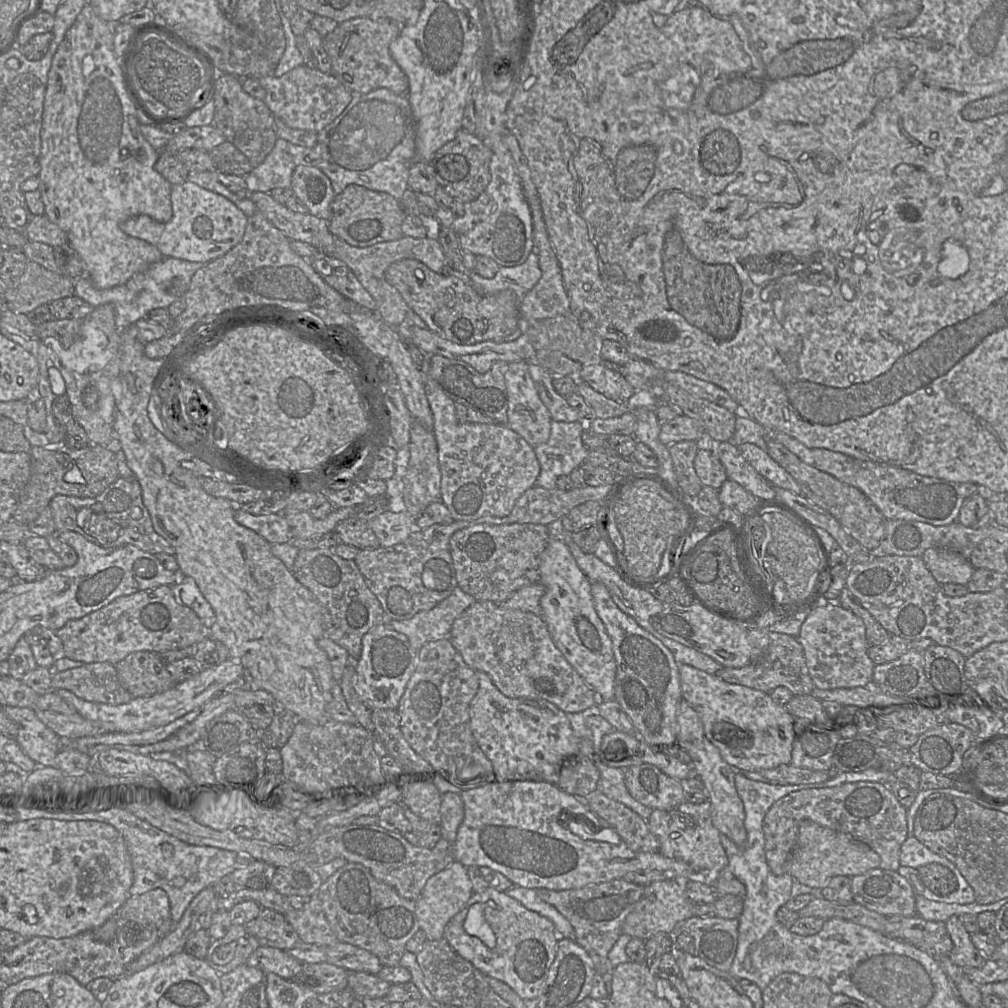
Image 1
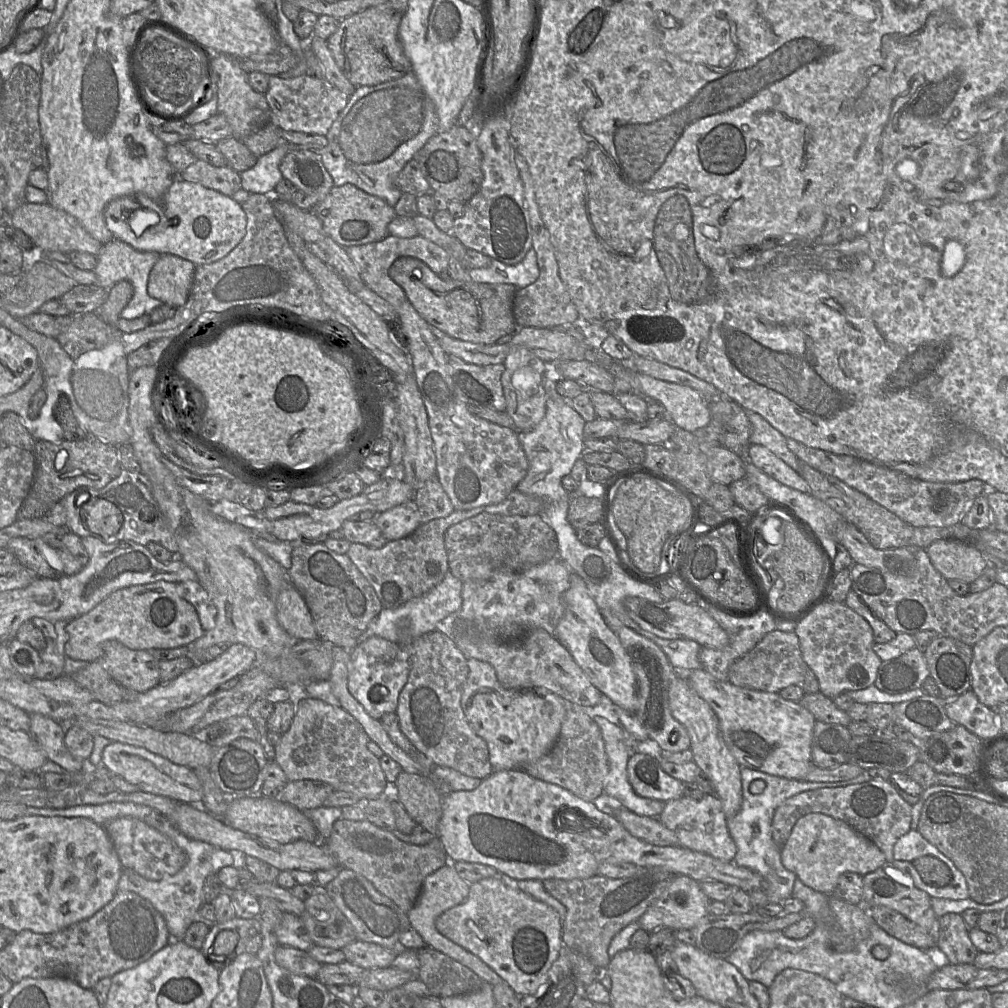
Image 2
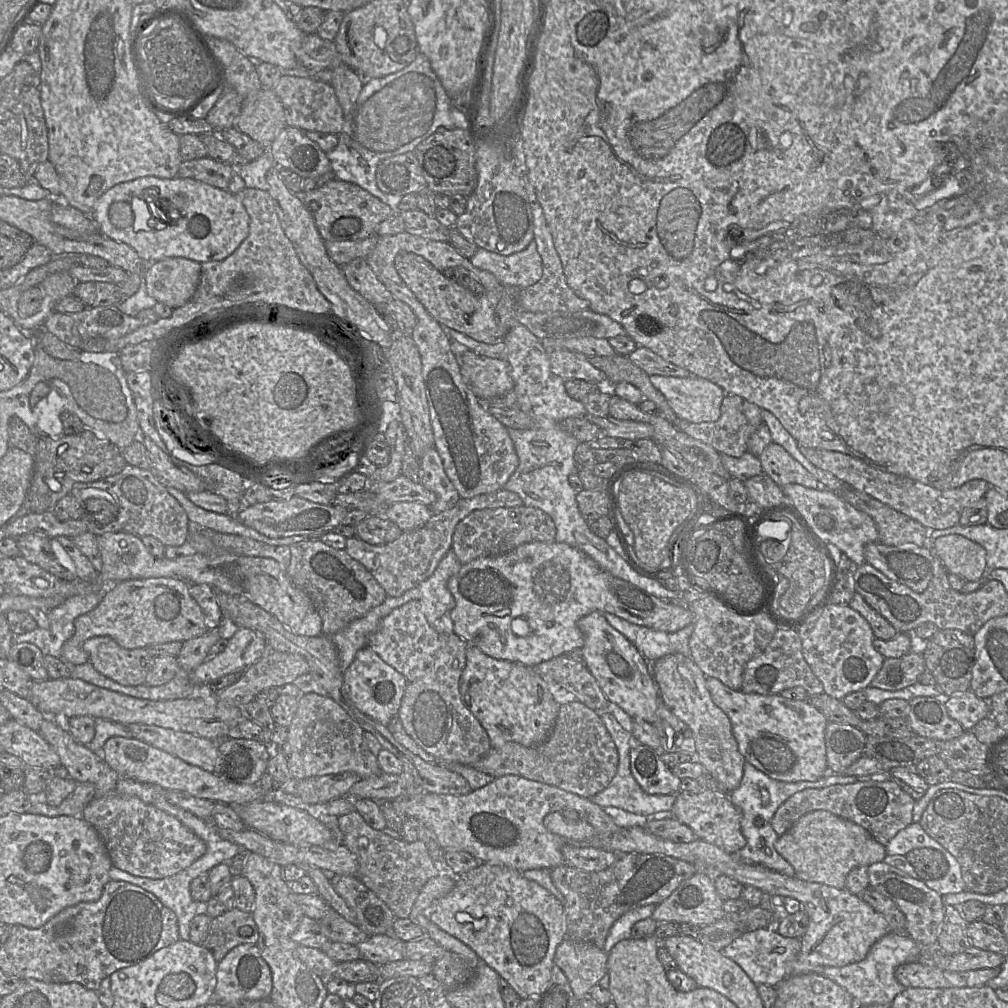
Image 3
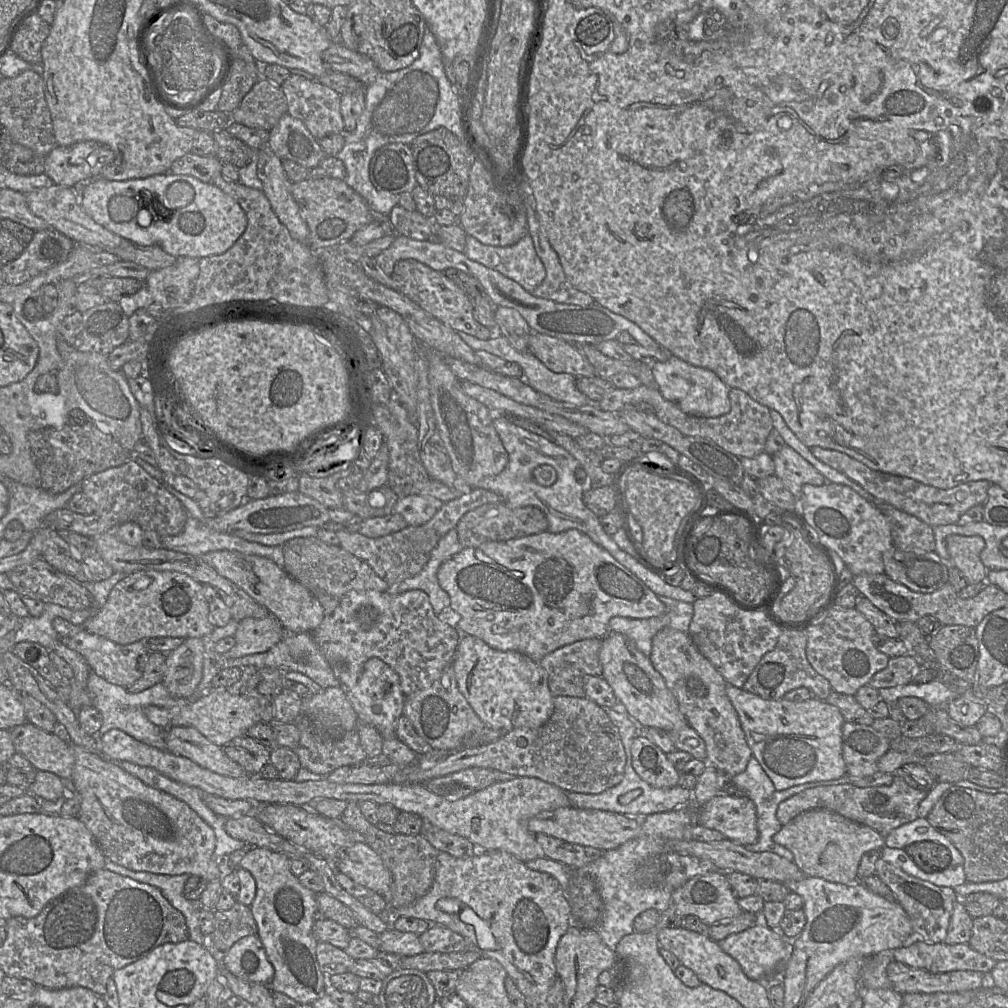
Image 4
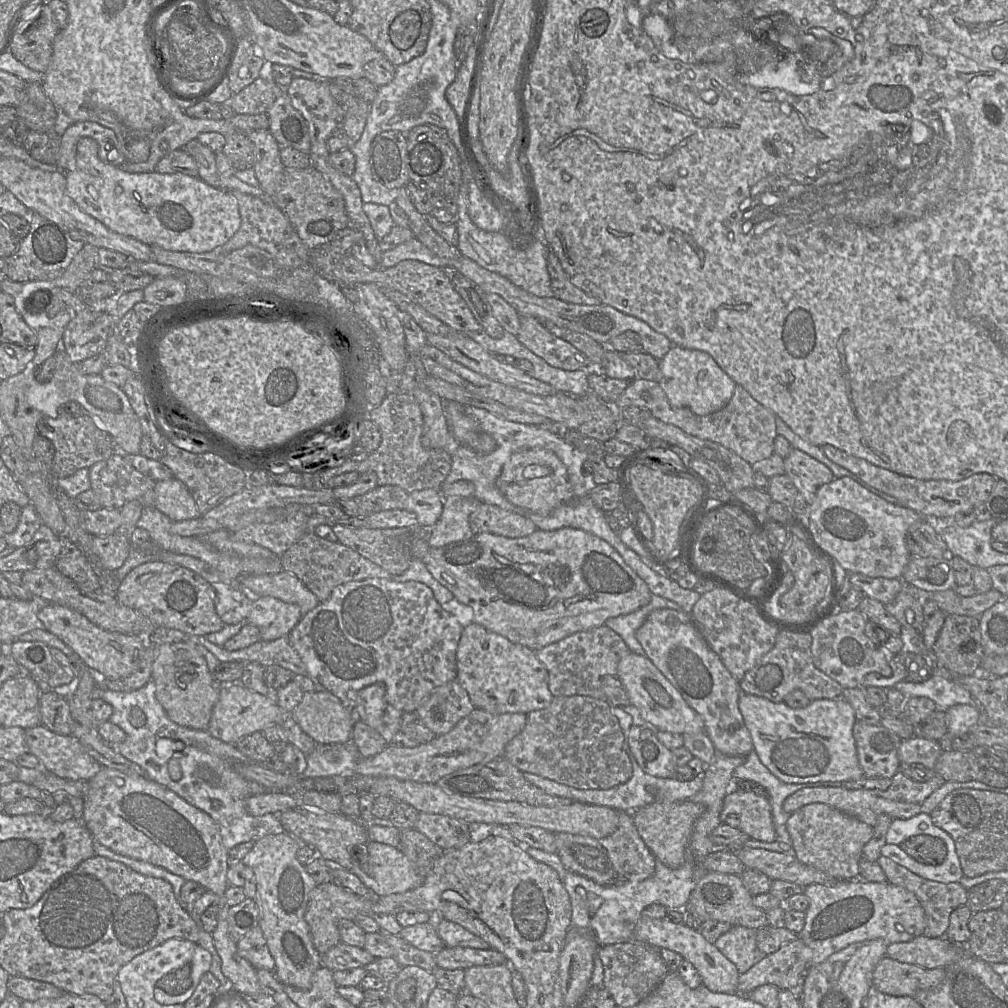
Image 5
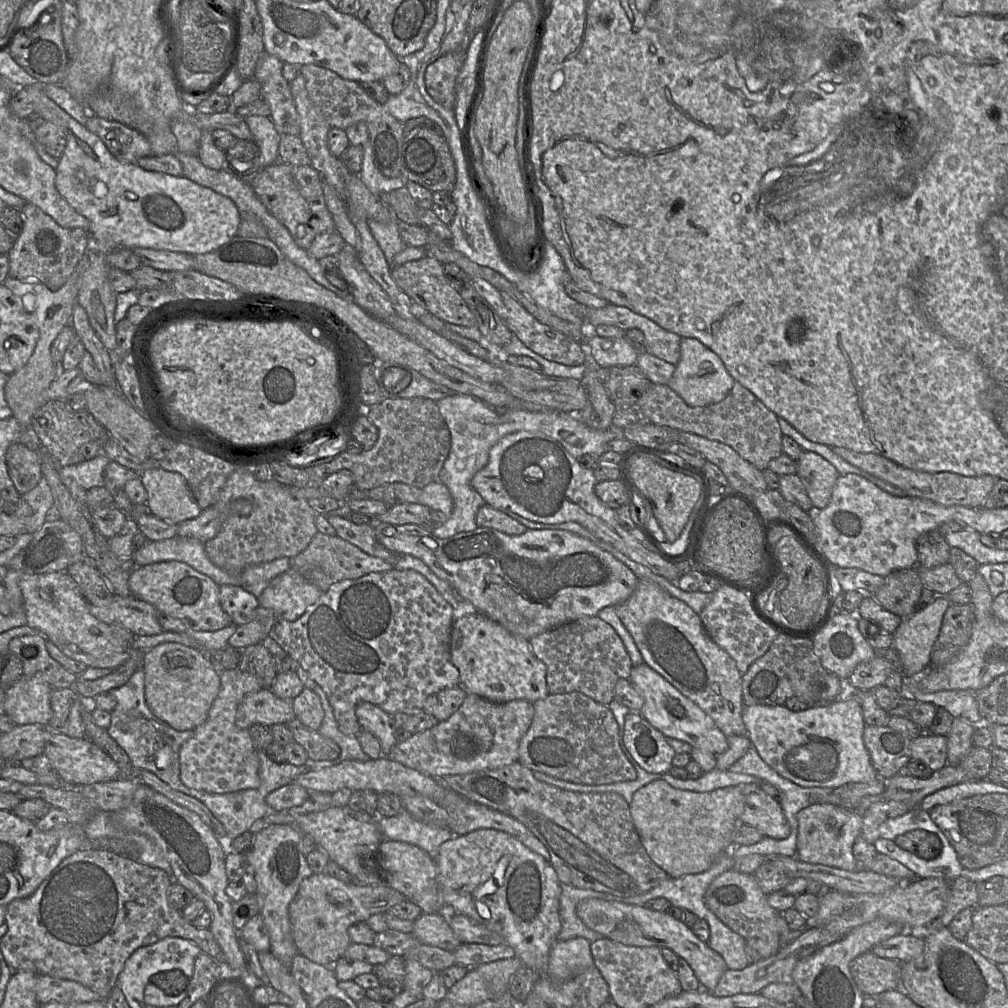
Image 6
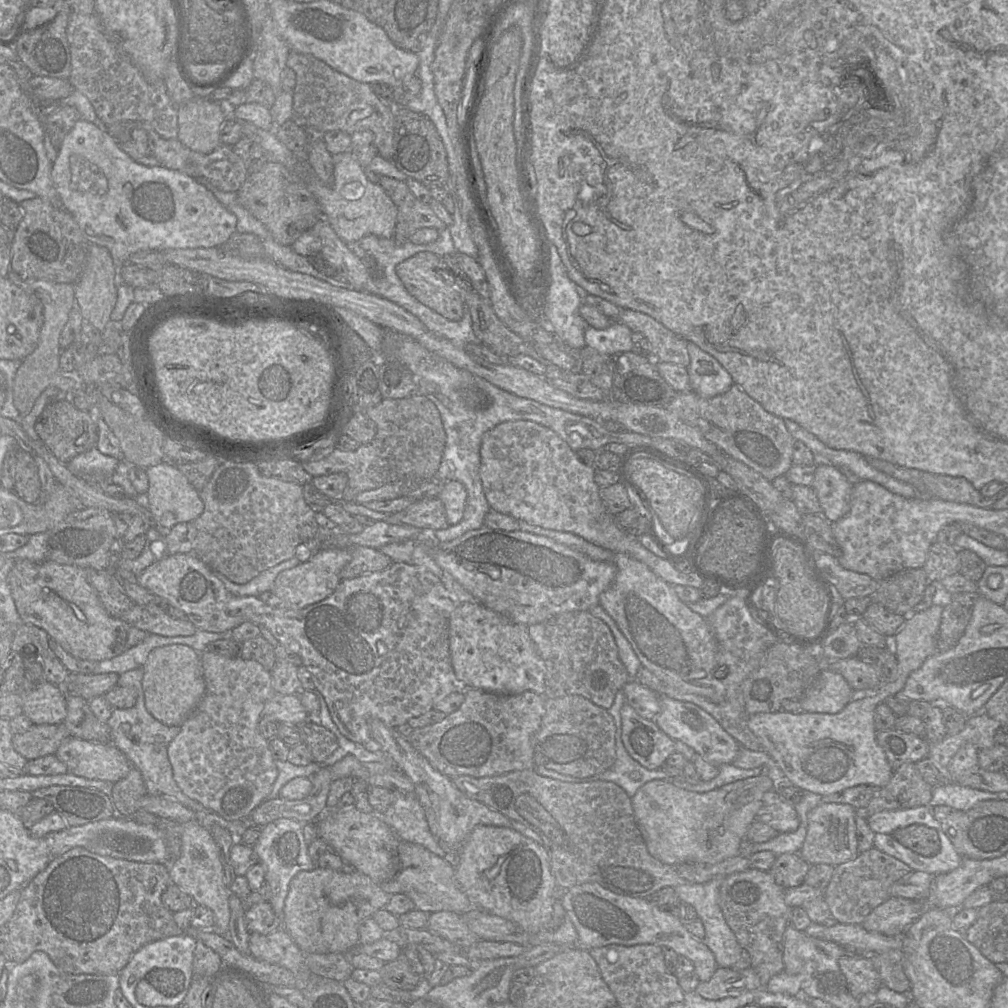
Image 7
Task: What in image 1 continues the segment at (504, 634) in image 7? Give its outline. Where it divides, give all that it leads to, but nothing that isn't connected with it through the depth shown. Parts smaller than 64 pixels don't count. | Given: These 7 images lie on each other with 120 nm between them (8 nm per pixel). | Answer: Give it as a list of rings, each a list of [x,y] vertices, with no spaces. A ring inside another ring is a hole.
[[[476,671],[479,687],[469,705],[470,729],[481,749],[493,764],[494,779],[516,778],[528,782],[556,785],[563,763],[580,749],[580,738],[575,734],[566,713],[544,700],[509,698],[493,684],[490,676]]]

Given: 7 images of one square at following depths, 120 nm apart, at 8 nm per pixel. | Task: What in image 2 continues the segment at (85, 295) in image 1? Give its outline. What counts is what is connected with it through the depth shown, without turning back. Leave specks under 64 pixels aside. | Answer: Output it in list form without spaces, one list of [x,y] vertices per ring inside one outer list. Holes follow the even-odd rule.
[[[113,239],[103,244],[96,256],[97,264],[93,271],[96,274],[97,282],[92,285],[109,289],[119,281],[129,281],[133,286],[133,296],[120,312],[120,317],[128,320],[141,317],[147,311],[153,308],[160,308],[164,304],[160,300],[150,297],[147,292],[149,273],[159,257],[160,254],[157,252],[138,251],[125,242]]]

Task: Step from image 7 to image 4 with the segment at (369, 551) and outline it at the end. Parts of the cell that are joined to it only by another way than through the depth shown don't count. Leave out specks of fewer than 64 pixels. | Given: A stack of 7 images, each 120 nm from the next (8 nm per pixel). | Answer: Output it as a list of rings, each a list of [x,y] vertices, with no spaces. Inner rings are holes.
[[[315,536],[294,538],[282,547],[285,572],[318,599],[324,609],[324,617],[332,614],[341,598],[351,590],[384,592],[389,587],[365,561],[342,547],[322,542]]]

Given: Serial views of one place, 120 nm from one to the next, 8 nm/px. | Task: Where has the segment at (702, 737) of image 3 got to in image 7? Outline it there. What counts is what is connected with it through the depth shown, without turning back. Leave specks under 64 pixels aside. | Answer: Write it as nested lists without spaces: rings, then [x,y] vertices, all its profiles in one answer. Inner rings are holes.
[[[624,553],[614,554],[617,572],[612,584],[599,596],[599,605],[613,618],[618,628],[631,644],[641,665],[667,685],[683,693],[697,694],[714,703],[726,697],[726,688],[715,678],[717,642],[707,618],[691,610],[682,602],[673,587],[657,576],[646,564]]]

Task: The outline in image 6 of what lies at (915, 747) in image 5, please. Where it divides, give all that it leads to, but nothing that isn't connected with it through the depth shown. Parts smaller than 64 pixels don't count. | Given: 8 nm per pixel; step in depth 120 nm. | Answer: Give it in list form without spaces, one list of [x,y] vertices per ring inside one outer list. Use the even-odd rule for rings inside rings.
[[[924,732],[912,738],[910,751],[912,760],[921,760],[938,771],[947,764],[947,736]]]

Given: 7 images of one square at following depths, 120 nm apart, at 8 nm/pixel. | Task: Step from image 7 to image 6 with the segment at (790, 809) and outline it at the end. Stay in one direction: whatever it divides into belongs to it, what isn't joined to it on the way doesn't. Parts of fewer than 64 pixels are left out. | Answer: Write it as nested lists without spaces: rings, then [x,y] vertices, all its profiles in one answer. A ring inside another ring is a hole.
[[[760,789],[746,796],[740,822],[756,828],[764,837],[776,840],[786,839],[791,833],[779,801]]]

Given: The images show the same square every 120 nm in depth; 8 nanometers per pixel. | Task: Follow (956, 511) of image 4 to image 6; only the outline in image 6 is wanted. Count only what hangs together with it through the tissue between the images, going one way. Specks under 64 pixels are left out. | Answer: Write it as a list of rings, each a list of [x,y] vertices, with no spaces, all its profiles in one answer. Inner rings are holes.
[[[843,447],[830,448],[850,464],[905,491],[907,496],[929,500],[944,506],[961,505],[968,508],[985,508],[985,502],[999,479],[990,475],[967,477],[953,472],[917,471],[880,454],[857,452]]]

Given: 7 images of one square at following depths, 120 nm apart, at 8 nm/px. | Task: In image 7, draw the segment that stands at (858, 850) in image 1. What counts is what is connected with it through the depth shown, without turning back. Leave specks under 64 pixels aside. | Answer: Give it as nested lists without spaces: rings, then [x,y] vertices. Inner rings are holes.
[[[821,803],[809,811],[807,834],[800,856],[811,866],[828,864],[833,867],[853,860],[859,854],[856,836],[857,811],[849,804]]]

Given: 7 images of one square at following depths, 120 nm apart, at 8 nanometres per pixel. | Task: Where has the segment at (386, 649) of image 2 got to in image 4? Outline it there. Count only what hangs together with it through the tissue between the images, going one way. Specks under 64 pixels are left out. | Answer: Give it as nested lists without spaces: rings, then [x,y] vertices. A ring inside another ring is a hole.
[[[377,657],[368,659],[358,682],[346,692],[346,696],[360,723],[375,727],[385,739],[395,736],[396,724],[403,715],[405,696],[401,689],[400,677],[390,666]]]

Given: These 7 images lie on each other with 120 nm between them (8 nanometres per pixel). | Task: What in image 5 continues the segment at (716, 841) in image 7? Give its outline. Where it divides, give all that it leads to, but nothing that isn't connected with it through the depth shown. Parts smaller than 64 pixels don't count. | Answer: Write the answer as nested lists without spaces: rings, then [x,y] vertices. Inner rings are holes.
[[[690,800],[672,804],[653,802],[635,811],[632,817],[641,839],[654,857],[667,867],[677,869],[685,862],[693,826],[702,812],[703,806]]]

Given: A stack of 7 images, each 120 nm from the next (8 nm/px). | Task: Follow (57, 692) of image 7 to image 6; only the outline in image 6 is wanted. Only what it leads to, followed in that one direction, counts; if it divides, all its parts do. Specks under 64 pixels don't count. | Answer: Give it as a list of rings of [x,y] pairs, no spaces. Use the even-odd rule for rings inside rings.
[[[38,672],[33,676],[22,676],[5,691],[4,711],[16,725],[39,724],[47,727],[53,717],[50,698],[52,687],[45,676]]]

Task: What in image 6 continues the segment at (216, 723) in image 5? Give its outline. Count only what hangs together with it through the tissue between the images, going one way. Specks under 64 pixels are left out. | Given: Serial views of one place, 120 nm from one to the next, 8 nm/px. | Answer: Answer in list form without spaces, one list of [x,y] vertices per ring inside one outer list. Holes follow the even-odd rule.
[[[262,688],[243,698],[237,708],[235,724],[242,729],[249,729],[255,724],[271,727],[286,724],[294,718],[292,701],[281,699],[270,689]]]

